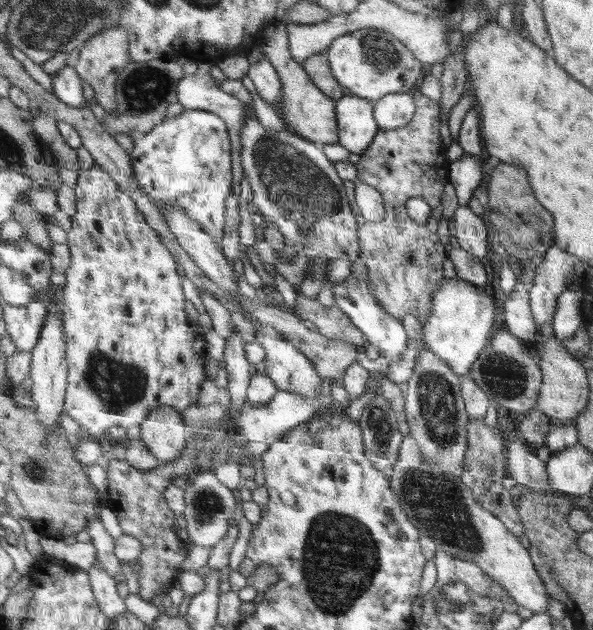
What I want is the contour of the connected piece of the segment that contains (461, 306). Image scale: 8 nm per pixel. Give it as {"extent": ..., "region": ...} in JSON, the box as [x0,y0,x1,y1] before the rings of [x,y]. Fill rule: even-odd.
{"extent":[423,277,494,374],"region":[[[458,277],[444,279],[439,291],[435,293],[431,318],[423,327],[424,346],[432,354],[442,359],[456,374],[470,373],[472,365],[478,360],[478,355],[490,343],[494,323],[494,303],[484,293],[476,291],[468,281]]]}

